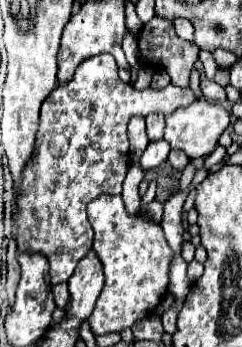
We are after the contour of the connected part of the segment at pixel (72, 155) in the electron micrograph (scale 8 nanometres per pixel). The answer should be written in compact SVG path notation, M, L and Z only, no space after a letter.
M98 54L98 56L92 56L92 58L84 60L76 68L76 74L72 76L72 80L58 82L58 86L48 94L48 98L44 100L42 110L40 110L40 126L38 126L38 134L36 134L36 148L34 148L34 154L32 154L30 162L26 164L26 170L24 170L24 176L22 176L22 186L20 186L18 200L16 200L16 228L18 228L16 242L18 242L18 250L22 250L22 252L42 252L48 258L48 262L50 262L50 282L52 284L68 282L68 278L74 272L74 268L80 262L80 258L84 258L86 252L92 248L92 226L90 226L88 216L86 216L86 204L92 202L94 198L98 198L100 194L120 194L122 192L122 182L124 182L124 176L126 176L126 170L128 170L128 136L126 136L126 126L128 126L130 118L132 116L148 116L150 112L158 112L162 116L170 116L176 108L188 106L194 100L196 100L196 96L194 96L194 92L190 88L180 88L180 86L174 86L174 84L168 84L162 90L154 90L154 88L136 90L132 84L126 84L126 82L122 82L118 78L118 66L114 62L114 56L110 56L110 54Z

